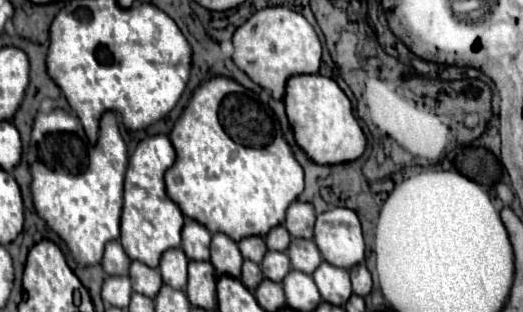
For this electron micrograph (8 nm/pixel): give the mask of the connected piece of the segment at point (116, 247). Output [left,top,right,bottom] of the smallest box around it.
[103,241,131,275]

